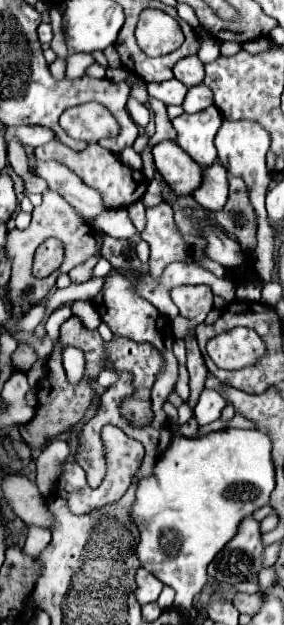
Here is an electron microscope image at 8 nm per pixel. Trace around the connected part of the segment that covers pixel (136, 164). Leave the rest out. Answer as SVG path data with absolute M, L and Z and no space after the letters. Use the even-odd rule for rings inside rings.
M132 146L120 152L120 160L122 160L126 166L134 168L134 170L142 170L142 160L140 160L140 156L136 154L136 150L134 150Z

